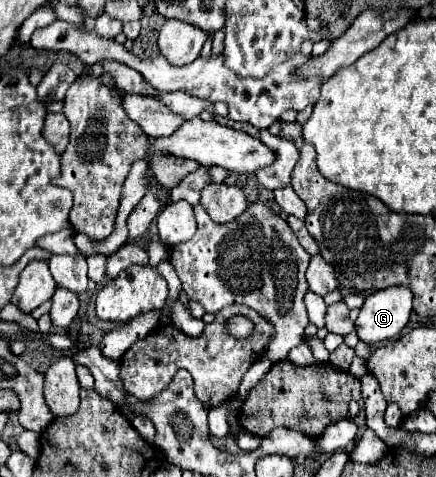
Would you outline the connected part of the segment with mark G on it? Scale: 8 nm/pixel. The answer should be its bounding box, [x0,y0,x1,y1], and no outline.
[355,287,413,343]

